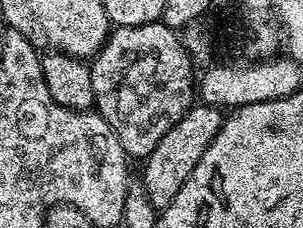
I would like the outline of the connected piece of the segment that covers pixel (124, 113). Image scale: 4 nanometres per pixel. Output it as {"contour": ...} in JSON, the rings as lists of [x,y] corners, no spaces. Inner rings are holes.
{"contour":[[[163,21],[148,23],[147,25],[127,25],[126,27],[113,27],[109,36],[105,39],[105,44],[101,46],[101,50],[91,59],[91,86],[95,89],[95,97],[93,98],[93,107],[98,115],[103,117],[103,121],[107,121],[116,136],[119,137],[119,143],[123,146],[126,156],[135,159],[144,159],[149,155],[152,149],[155,149],[159,141],[163,139],[164,134],[171,129],[172,125],[177,124],[181,118],[189,112],[189,108],[195,103],[195,64],[187,49],[184,47],[182,36],[178,34],[174,28],[167,26]]]}

